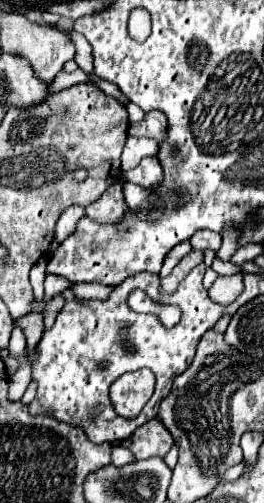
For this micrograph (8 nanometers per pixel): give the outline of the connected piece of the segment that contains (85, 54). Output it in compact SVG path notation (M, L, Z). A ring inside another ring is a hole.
M59 27L59 29L65 31L65 33L69 35L69 39L73 41L73 45L75 45L75 49L77 49L77 53L75 53L77 65L79 65L83 71L91 73L91 69L93 69L93 55L91 55L91 49L89 49L89 43L85 41L85 37L83 37L81 33L73 31L71 27Z

